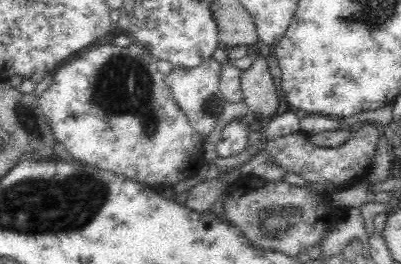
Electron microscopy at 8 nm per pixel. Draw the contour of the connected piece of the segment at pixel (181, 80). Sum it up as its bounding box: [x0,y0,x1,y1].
[165,58,225,134]

